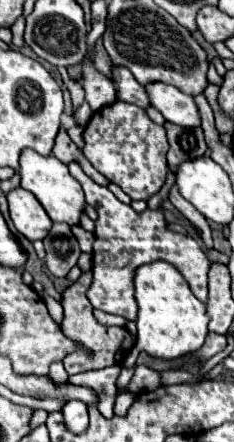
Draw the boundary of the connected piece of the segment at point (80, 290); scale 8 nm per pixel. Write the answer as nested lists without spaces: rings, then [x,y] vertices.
[[[84,272],[70,288],[66,288],[64,298],[62,298],[62,306],[64,306],[64,320],[62,320],[62,332],[74,340],[80,348],[74,350],[72,354],[68,354],[62,362],[68,374],[80,374],[80,372],[88,372],[88,370],[100,370],[106,366],[114,366],[120,360],[124,360],[128,356],[128,352],[134,346],[134,336],[120,326],[102,326],[98,324],[98,320],[92,314],[92,304],[86,296],[86,290],[90,288],[90,272]]]

